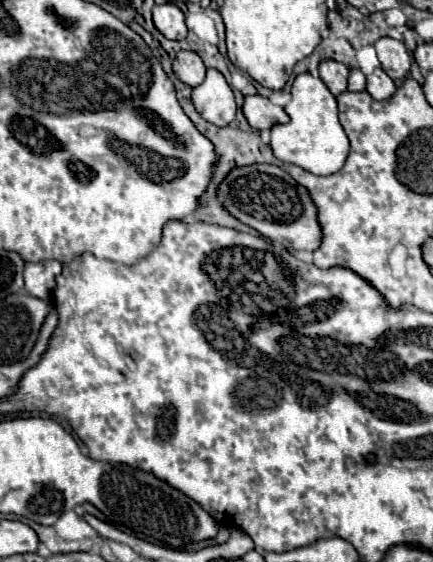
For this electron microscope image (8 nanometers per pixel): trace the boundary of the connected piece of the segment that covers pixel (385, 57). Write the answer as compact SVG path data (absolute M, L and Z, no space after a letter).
M381 37L373 45L377 49L377 57L381 61L381 69L391 77L391 79L403 79L409 73L411 67L411 55L407 53L403 41L391 39L391 37Z

